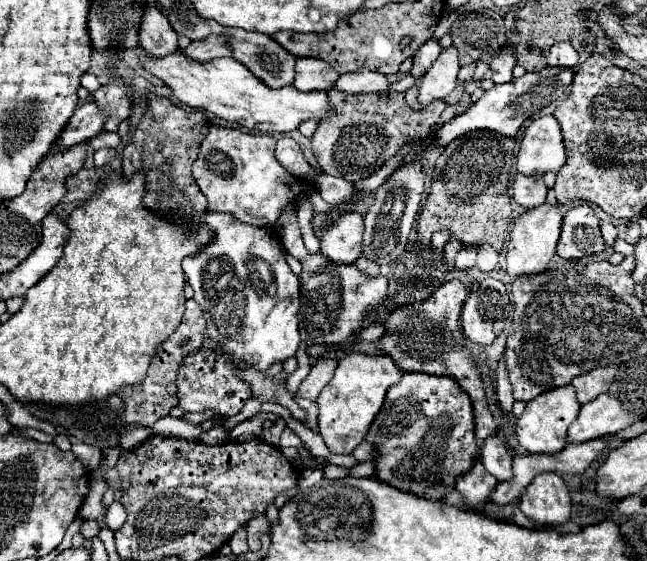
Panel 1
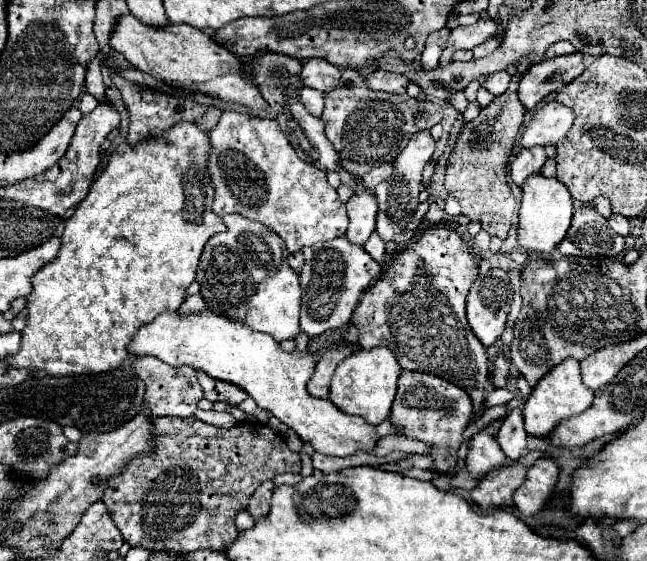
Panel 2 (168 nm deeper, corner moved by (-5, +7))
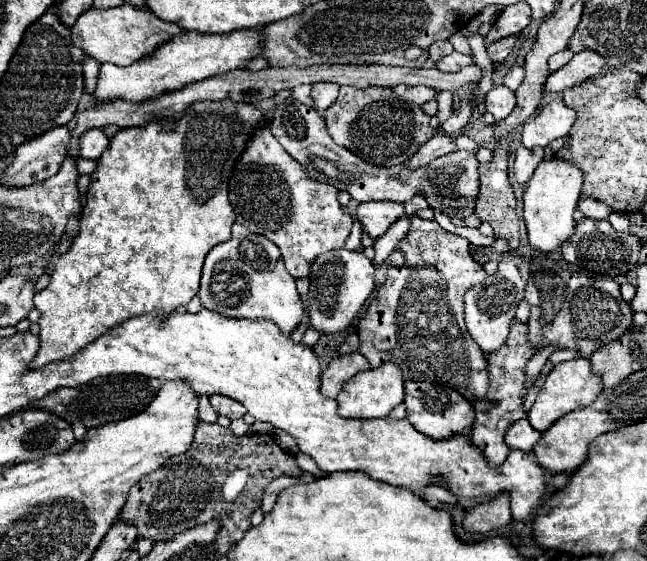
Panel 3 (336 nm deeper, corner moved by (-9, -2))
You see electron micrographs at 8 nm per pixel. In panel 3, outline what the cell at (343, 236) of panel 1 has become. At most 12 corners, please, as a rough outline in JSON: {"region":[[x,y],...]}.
{"region":[[363,202],[357,220],[371,238],[405,216],[399,202]]}

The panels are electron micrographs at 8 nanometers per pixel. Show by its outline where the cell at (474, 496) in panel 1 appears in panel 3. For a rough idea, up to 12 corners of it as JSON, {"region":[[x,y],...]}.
{"region":[[527,324],[487,354],[489,390],[475,400],[471,442],[505,462],[505,430],[525,418]]}

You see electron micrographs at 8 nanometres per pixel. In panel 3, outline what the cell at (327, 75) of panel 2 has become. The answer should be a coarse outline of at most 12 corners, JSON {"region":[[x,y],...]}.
{"region":[[315,84],[311,98],[317,112],[337,100],[337,84]]}

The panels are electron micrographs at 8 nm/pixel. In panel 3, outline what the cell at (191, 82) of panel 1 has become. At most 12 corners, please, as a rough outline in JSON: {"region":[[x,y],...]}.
{"region":[[125,2],[89,8],[71,40],[97,62],[129,66],[181,34]]}

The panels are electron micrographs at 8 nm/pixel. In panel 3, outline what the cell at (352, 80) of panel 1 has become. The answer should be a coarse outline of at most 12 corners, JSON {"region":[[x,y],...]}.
{"region":[[429,86],[393,88],[407,102],[423,106],[437,98],[437,90]]}

